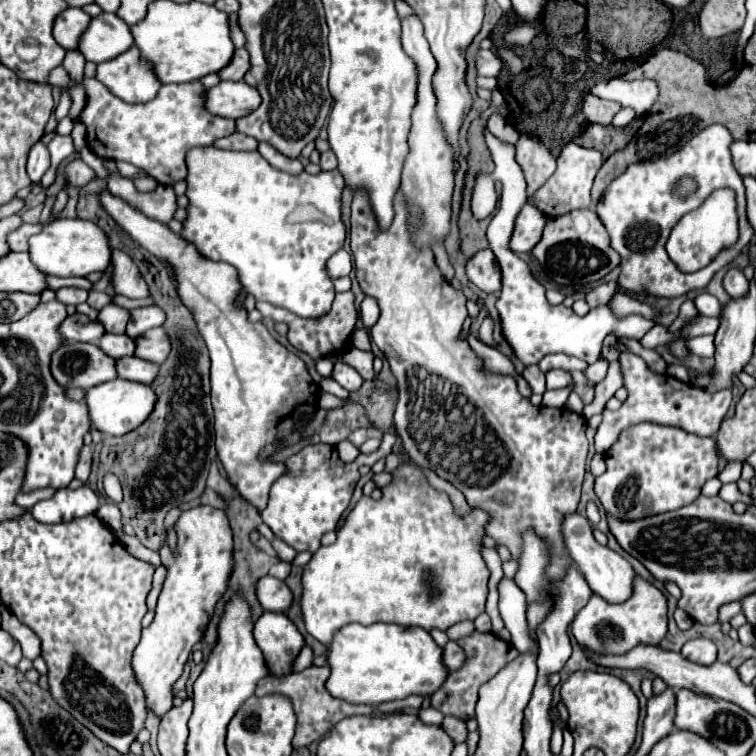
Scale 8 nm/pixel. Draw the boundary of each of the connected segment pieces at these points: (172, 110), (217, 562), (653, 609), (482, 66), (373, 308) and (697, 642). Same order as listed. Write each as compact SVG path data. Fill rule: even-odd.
M94 78L82 80L86 104L78 114L78 122L86 126L86 142L90 150L106 160L124 160L142 168L156 182L172 186L186 178L186 152L196 146L210 146L222 136L236 132L234 120L212 116L204 110L204 86L200 82L166 84L156 98L144 104L126 104L112 98Z
M198 506L182 512L180 520L176 522L176 534L176 552L172 552L168 544L160 548L166 578L158 596L156 616L152 624L142 630L142 640L136 646L132 658L132 670L144 690L146 708L156 716L164 716L174 706L172 688L182 676L194 644L202 640L214 608L226 592L234 570L232 530L224 510Z
M636 576L636 590L628 602L608 604L602 598L596 598L596 594L594 594L590 598L590 602L576 614L576 618L572 622L572 632L584 650L596 652L596 654L620 656L620 654L626 654L640 644L658 646L660 640L668 632L666 596L650 582Z
M478 50L476 70L478 70L478 76L498 76L498 72L502 70L502 60L492 50Z
M366 296L362 300L362 304L360 304L360 318L362 318L364 326L372 328L376 324L376 320L378 320L378 314L380 314L380 310L378 310L376 300L372 296Z
M694 638L690 642L684 644L682 648L682 656L690 662L696 662L696 664L712 664L716 662L716 644L706 640L706 638Z

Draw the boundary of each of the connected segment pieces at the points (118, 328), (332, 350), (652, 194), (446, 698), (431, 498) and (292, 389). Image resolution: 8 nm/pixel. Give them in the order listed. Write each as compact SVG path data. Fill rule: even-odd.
M108 304L108 306L104 306L104 310L98 312L98 322L104 326L106 332L124 334L126 322L128 322L128 310L124 310L116 304Z
M340 292L336 294L334 298L334 304L332 304L332 310L320 318L314 318L314 320L304 320L296 314L292 314L290 310L284 310L284 308L276 308L268 302L256 302L256 310L264 316L264 318L272 318L274 322L286 322L288 324L288 342L308 354L312 360L318 360L318 358L326 358L326 356L336 356L336 354L342 354L350 342L350 336L354 332L354 326L356 326L356 320L358 320L358 312L356 312L356 306L354 306L354 294L352 292Z
M712 124L700 130L688 144L684 144L678 152L668 158L660 160L642 160L638 164L630 164L622 176L612 180L602 198L596 204L596 214L602 220L604 228L610 234L612 248L620 254L620 276L618 284L626 290L644 290L658 298L676 298L688 294L692 290L702 290L712 276L722 268L728 266L740 250L750 242L754 236L752 226L746 220L746 198L744 198L744 184L742 176L732 166L730 158L730 142L732 136L722 124ZM680 178L692 178L696 182L696 190L686 198L676 194L676 186ZM730 188L736 192L736 212L738 212L738 240L720 254L704 268L692 274L684 274L676 268L676 264L666 254L666 240L676 226L676 222L696 210L714 190Z
M474 632L472 636L460 638L458 644L462 646L462 650L466 652L466 664L462 670L452 672L446 682L430 696L430 704L434 708L438 708L444 716L452 714L460 720L470 720L474 718L474 708L476 708L476 700L478 700L478 688L488 682L498 670L502 670L512 658L518 656L516 648L512 644L506 644L502 640L498 640L494 634L480 634Z
M406 454L402 464L392 470L392 482L382 488L380 500L360 498L348 512L344 526L336 532L336 542L318 548L302 572L302 618L306 630L322 644L332 640L334 630L358 622L394 622L400 626L420 626L426 632L438 628L446 632L462 620L476 620L484 612L490 570L482 558L482 538L490 514L472 508L470 514L456 514L446 492L430 486L422 468Z
M106 190L100 194L102 206L108 214L148 252L168 262L176 270L178 294L194 312L198 330L210 350L212 368L212 406L214 406L214 430L218 458L228 472L230 484L260 512L268 504L272 484L286 472L282 462L260 460L258 452L264 444L280 442L296 444L300 432L292 432L300 422L300 414L314 414L318 402L318 386L310 378L304 362L276 342L262 322L248 322L246 310L236 306L236 296L242 286L236 282L236 270L222 262L200 258L198 250L190 242L182 242L166 224L152 218L144 218L138 210L132 210L120 198L112 198Z

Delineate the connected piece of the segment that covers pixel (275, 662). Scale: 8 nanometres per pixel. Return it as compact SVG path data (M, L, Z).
M264 612L254 624L254 640L274 676L290 674L292 660L304 646L302 634L282 612Z

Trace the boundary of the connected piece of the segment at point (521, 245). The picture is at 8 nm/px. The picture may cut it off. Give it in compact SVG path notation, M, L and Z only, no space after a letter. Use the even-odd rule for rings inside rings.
M524 206L516 218L514 232L510 238L510 250L516 254L530 252L536 242L542 238L542 228L546 224L546 216L540 214L534 206Z

